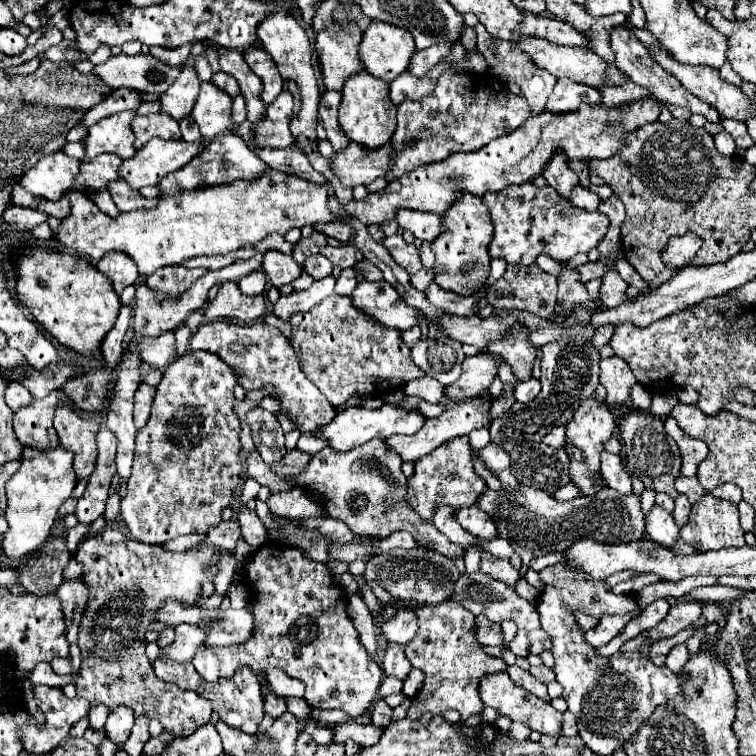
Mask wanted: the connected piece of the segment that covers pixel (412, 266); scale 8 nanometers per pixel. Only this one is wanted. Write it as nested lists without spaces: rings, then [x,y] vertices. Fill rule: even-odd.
[[[400,234],[386,238],[386,240],[384,240],[384,246],[388,248],[388,252],[390,252],[390,256],[394,258],[394,262],[396,262],[398,266],[402,266],[410,276],[416,274],[416,272],[422,268],[420,256],[418,256],[418,248],[416,248],[414,244],[404,242],[404,238],[402,238]]]

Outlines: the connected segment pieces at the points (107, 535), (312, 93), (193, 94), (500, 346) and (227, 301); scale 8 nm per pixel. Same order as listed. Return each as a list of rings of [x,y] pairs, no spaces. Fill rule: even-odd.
[[[104,530],[98,532],[96,536],[84,540],[76,552],[76,560],[84,564],[84,574],[82,580],[90,586],[90,600],[88,608],[80,626],[80,642],[86,644],[86,658],[80,668],[80,676],[74,680],[74,686],[78,688],[78,696],[90,700],[92,706],[96,704],[106,704],[110,712],[124,704],[134,710],[136,716],[148,714],[150,718],[160,720],[164,730],[172,732],[174,736],[184,734],[190,736],[196,732],[200,726],[208,724],[210,720],[210,700],[202,698],[200,694],[192,690],[182,690],[172,682],[160,680],[154,670],[150,660],[144,654],[144,644],[142,638],[146,634],[146,628],[152,624],[152,610],[160,606],[164,598],[180,598],[182,602],[196,602],[196,596],[200,594],[202,580],[214,580],[218,574],[218,560],[224,550],[214,548],[214,546],[204,546],[202,550],[186,550],[182,554],[166,552],[160,546],[146,546],[142,542],[130,540],[124,536],[120,530]]]
[[[280,10],[276,14],[266,16],[260,24],[258,24],[258,40],[262,44],[262,48],[274,58],[280,74],[284,80],[296,80],[298,88],[300,88],[300,96],[302,96],[302,110],[296,118],[292,118],[292,132],[294,136],[308,136],[310,140],[316,140],[316,112],[318,112],[318,102],[320,102],[320,92],[316,86],[316,76],[314,76],[314,68],[312,68],[312,50],[310,50],[310,40],[304,32],[304,28],[298,24],[298,20],[286,12]]]
[[[190,54],[186,62],[188,62],[188,70],[184,70],[184,74],[180,74],[180,78],[176,78],[176,82],[160,96],[162,112],[170,114],[178,122],[192,112],[198,98],[198,86],[200,86],[200,80],[192,70],[194,56]]]
[[[520,320],[514,322],[508,336],[502,336],[502,338],[490,342],[488,352],[500,354],[512,366],[514,374],[522,382],[530,380],[538,348],[528,340],[528,328]]]
[[[236,282],[220,284],[218,296],[206,304],[204,316],[208,320],[238,320],[242,324],[252,324],[266,314],[264,296],[244,296]]]

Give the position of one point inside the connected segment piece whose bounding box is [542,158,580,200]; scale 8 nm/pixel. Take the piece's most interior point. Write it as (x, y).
(559, 176)

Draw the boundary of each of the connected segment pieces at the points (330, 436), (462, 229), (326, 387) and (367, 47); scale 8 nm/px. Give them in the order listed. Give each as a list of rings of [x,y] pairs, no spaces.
[[[384,404],[382,410],[366,410],[362,406],[356,408],[344,408],[342,412],[336,414],[336,418],[324,426],[324,430],[318,430],[318,434],[326,436],[328,446],[334,450],[350,450],[354,446],[360,446],[364,442],[370,442],[374,438],[388,438],[394,434],[416,434],[422,426],[424,426],[424,414],[416,412],[416,410],[402,410],[402,408],[394,408],[390,404]]]
[[[464,194],[452,210],[444,216],[444,226],[448,230],[432,242],[432,250],[436,254],[432,272],[434,280],[438,282],[440,288],[450,290],[458,296],[476,296],[480,290],[486,288],[488,272],[490,272],[490,254],[488,246],[494,234],[494,226],[488,214],[488,208],[484,206],[482,198],[472,198],[472,194]]]
[[[332,294],[332,298],[326,298],[320,306],[314,306],[304,314],[296,312],[288,322],[292,324],[288,340],[300,360],[302,372],[336,408],[346,404],[356,392],[360,392],[360,396],[370,394],[380,398],[402,388],[406,382],[424,376],[412,362],[402,332],[380,326],[372,316],[358,310],[348,296]]]
[[[372,20],[372,24],[364,30],[360,54],[360,60],[370,74],[392,82],[400,74],[408,72],[416,46],[408,30],[382,20]]]

